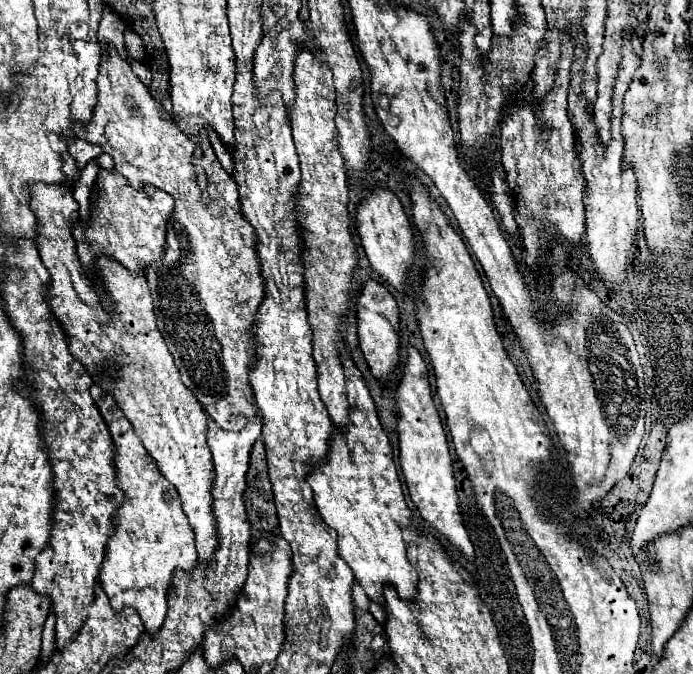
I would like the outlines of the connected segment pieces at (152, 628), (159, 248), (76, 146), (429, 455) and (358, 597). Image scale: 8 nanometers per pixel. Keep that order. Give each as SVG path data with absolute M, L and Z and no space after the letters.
M93 384L91 388L91 396L95 400L95 404L99 406L99 412L103 414L105 424L109 426L111 432L111 440L115 444L115 472L117 472L117 484L123 490L123 502L117 508L115 514L115 532L113 536L107 540L105 544L105 556L103 556L103 564L99 570L99 582L103 586L103 590L107 592L111 606L115 610L123 610L123 606L133 606L147 632L157 632L167 616L167 590L173 578L173 570L175 568L183 568L183 570L191 570L197 564L197 552L195 552L195 536L191 532L191 526L187 522L187 516L183 514L181 502L179 502L179 494L177 490L171 486L171 482L167 482L163 478L163 474L159 472L155 460L147 454L143 442L139 442L139 436L135 434L131 422L127 422L125 414L121 414L119 404L111 398L111 394L107 394L103 388L99 388L97 384Z
M99 168L95 188L97 194L89 196L89 220L77 220L73 228L73 236L83 266L87 268L87 272L93 272L89 258L95 254L107 254L131 272L145 272L151 262L157 262L163 256L165 222L171 214L173 196L149 184L135 190L131 184L127 184L127 180L121 174L105 168Z
M75 138L67 140L67 148L69 148L69 154L75 158L79 170L83 170L83 168L87 166L89 160L95 160L95 158L101 156L99 146L95 146L95 144L87 144L87 142L79 140L79 138L77 138L77 140L75 140Z
M409 348L407 362L403 366L403 378L395 390L395 410L397 410L397 436L399 436L399 464L409 486L409 496L423 520L427 520L435 530L439 530L457 550L463 552L467 560L473 560L473 544L463 526L459 514L459 500L455 490L453 466L447 448L447 436L439 412L435 410L427 366L415 348Z
M357 582L351 586L351 594L353 594L353 602L355 602L355 606L359 606L359 608L363 608L363 610L369 608L369 598L367 598L365 590L363 590Z

